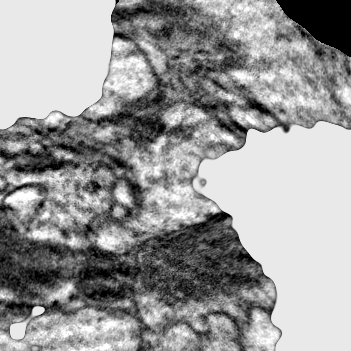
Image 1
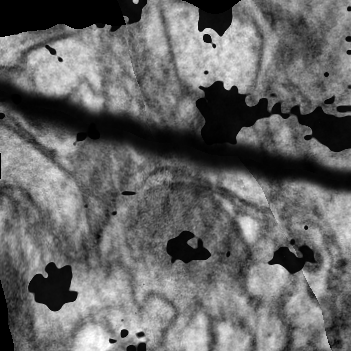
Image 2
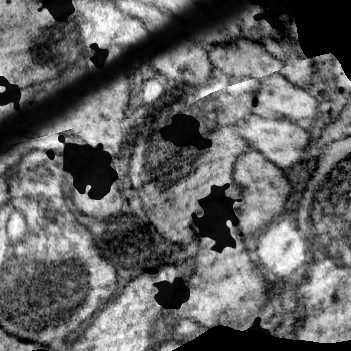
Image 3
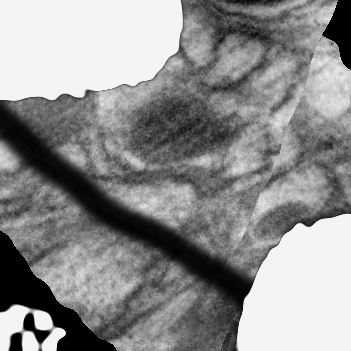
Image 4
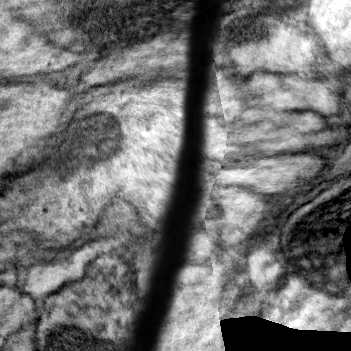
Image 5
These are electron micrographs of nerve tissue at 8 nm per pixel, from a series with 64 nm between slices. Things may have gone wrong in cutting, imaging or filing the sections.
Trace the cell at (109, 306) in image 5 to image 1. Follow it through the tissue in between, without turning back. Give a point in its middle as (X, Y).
(42, 265)

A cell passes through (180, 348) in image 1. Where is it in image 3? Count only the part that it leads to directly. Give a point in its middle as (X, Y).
(223, 288)

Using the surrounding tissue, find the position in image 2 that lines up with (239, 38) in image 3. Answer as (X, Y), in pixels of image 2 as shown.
(289, 327)

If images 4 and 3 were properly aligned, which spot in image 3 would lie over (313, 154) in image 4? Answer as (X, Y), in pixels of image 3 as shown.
(265, 37)

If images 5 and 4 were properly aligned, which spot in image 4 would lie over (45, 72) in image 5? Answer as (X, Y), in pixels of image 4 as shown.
(122, 330)

